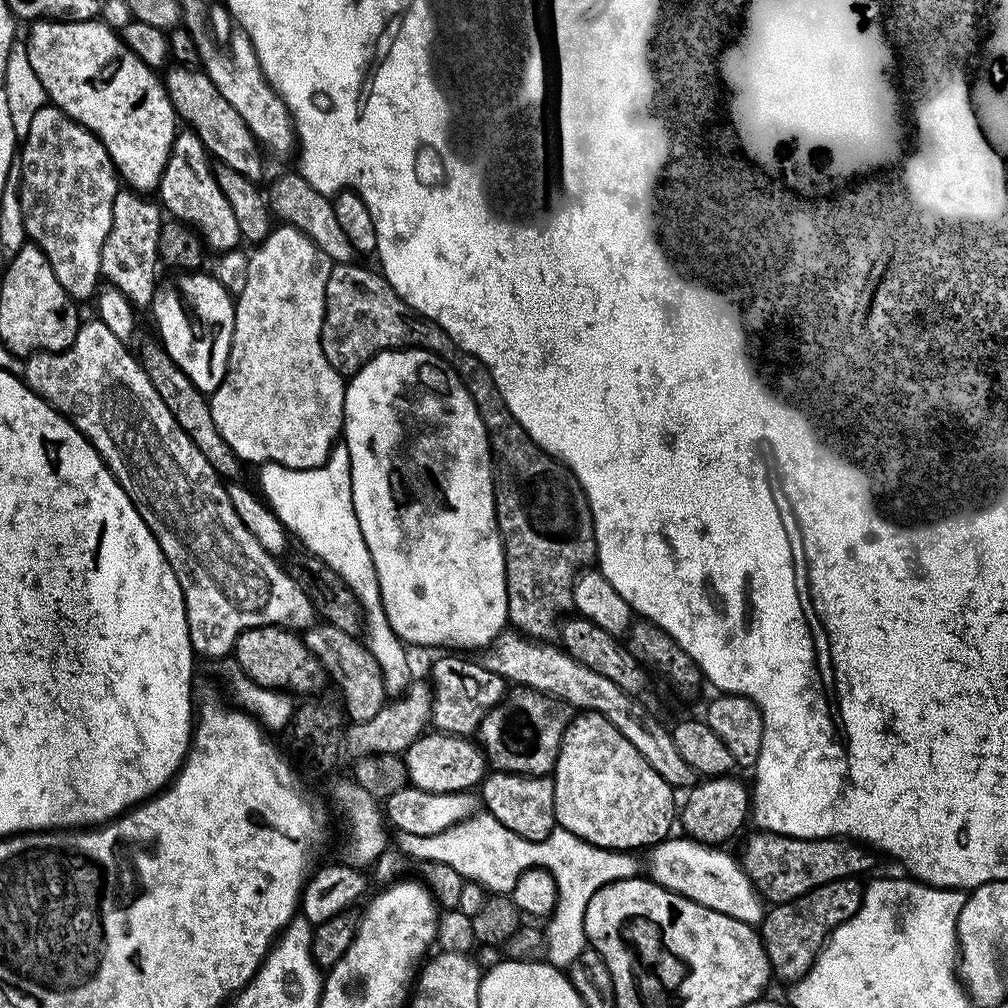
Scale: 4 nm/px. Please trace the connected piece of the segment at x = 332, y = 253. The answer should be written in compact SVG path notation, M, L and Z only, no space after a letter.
M292 170L285 176L280 176L272 184L272 189L267 189L266 199L275 215L280 216L285 225L301 228L320 249L337 264L351 264L357 255L355 246L350 242L342 222L338 222L338 214L334 212L334 203L329 197L324 196L306 178L300 176L299 171Z

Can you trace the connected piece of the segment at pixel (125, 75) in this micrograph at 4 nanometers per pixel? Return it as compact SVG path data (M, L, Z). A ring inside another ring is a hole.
M41 18L31 28L32 33L26 37L30 66L34 66L34 74L38 74L38 82L42 82L49 101L63 110L71 120L90 129L104 143L119 179L129 189L141 194L155 193L159 189L162 172L166 170L178 131L176 108L170 102L157 69L151 68L141 56L134 54L134 50L124 45L119 31L96 18Z

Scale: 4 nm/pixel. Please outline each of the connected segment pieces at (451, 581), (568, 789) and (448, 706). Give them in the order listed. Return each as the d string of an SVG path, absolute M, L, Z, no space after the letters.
M397 348L391 352L380 352L370 362L366 362L358 371L351 373L344 389L344 427L342 429L342 444L349 450L350 470L352 471L352 505L356 511L356 517L360 523L362 534L366 538L366 546L370 550L370 558L374 558L374 570L378 574L378 586L382 594L382 606L386 610L386 618L403 640L405 645L417 644L420 648L440 648L436 650L464 650L460 648L478 648L484 650L491 646L496 637L505 631L508 624L508 587L506 586L506 566L504 565L504 542L500 534L500 528L496 524L496 478L494 475L494 461L492 459L492 441L488 438L488 431L482 422L482 414L464 379L456 373L455 368L447 360L441 358L436 352L428 352L424 348Z
M581 711L579 714L573 715L569 719L564 737L560 743L560 753L556 759L556 767L552 769L552 781L554 782L554 814L556 815L556 822L559 827L565 828L570 834L576 835L578 838L590 843L595 847L609 848L621 853L631 853L634 848L641 848L647 850L654 844L659 844L661 840L669 839L670 833L668 832L674 828L674 817L678 812L678 800L674 795L672 785L666 783L662 778L662 774L658 774L658 770L654 770L654 766L650 766L650 762L646 762L646 758L642 758L642 754L638 754L638 750L634 750L634 746L630 746L630 742L626 738L622 738L622 734L618 730L618 726L614 726L606 718L602 718L602 714L597 712Z
M440 654L432 664L431 727L452 736L471 737L479 729L482 718L506 695L506 681L483 667L475 659L463 660L460 654Z

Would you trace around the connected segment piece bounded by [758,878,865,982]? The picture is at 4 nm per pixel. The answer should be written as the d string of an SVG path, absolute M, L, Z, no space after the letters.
M859 879L831 880L785 904L771 905L758 925L764 953L768 955L771 975L780 980L795 982L808 973L824 941L842 922L854 918L864 901L865 885Z

